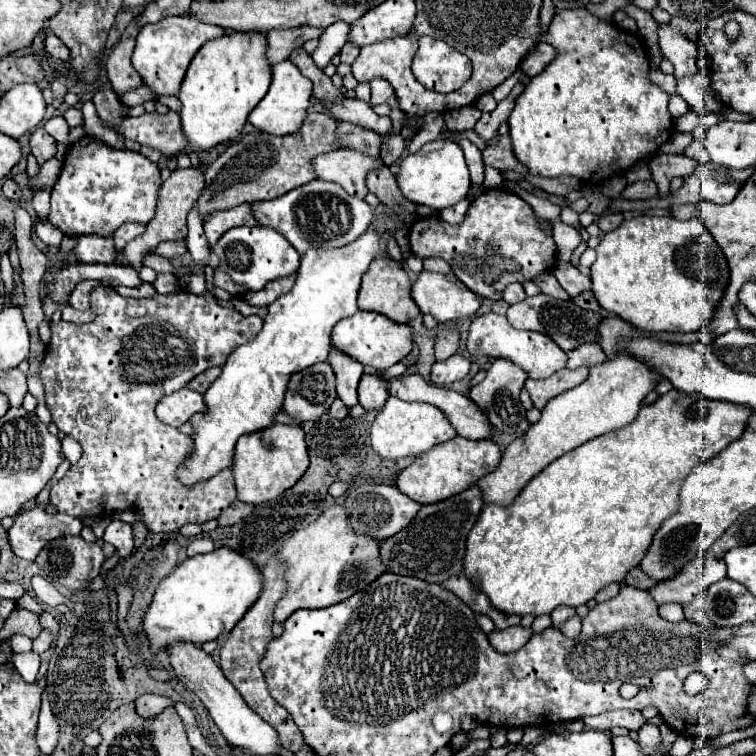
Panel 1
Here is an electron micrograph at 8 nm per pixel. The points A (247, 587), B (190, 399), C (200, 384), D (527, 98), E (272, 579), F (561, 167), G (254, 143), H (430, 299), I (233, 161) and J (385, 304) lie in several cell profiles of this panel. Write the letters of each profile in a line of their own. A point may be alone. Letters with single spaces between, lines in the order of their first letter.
A
B
C
D F
E
G I
H
J

